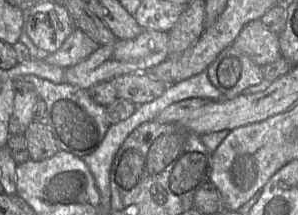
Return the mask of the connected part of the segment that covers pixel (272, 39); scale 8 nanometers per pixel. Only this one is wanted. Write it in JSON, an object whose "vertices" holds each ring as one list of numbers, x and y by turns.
{"vertices":[[260,20,246,24,231,45,261,67,282,57,279,35,270,31]]}

